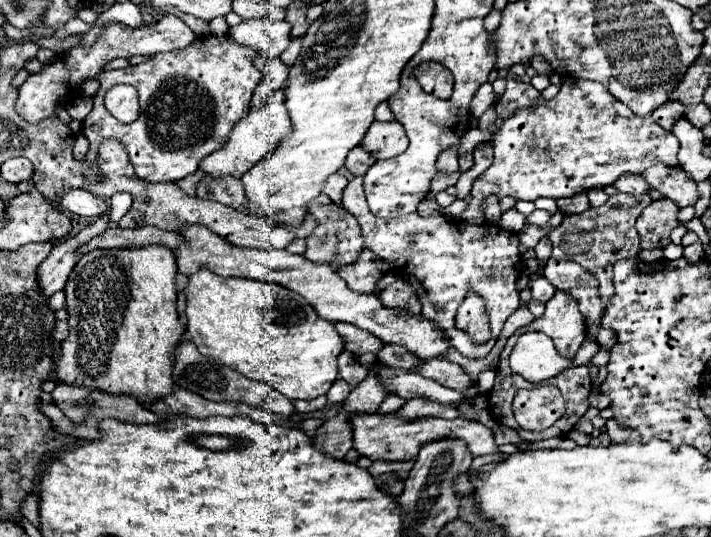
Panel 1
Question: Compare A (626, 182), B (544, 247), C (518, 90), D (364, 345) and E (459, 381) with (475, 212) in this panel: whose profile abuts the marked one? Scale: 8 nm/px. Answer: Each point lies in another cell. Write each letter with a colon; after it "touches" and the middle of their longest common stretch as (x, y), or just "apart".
A: touches (626, 174)
B: apart
C: touches (523, 107)
D: apart
E: apart

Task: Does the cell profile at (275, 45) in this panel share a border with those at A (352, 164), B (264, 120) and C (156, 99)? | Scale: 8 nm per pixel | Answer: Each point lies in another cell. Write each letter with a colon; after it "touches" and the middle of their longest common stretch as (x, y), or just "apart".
A: apart
B: apart
C: touches (244, 44)

